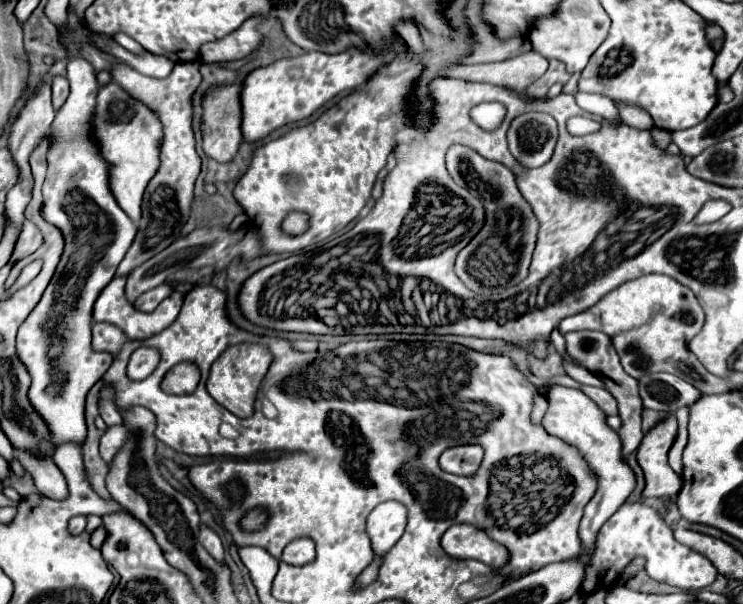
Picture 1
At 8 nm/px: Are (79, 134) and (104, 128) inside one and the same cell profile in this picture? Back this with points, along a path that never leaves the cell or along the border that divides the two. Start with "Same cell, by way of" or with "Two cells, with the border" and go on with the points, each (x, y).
Two cells, with the border (100, 86), (94, 110), (93, 137), (97, 139), (97, 144), (101, 147), (102, 158), (110, 164), (110, 190), (112, 190), (113, 197), (120, 207)

